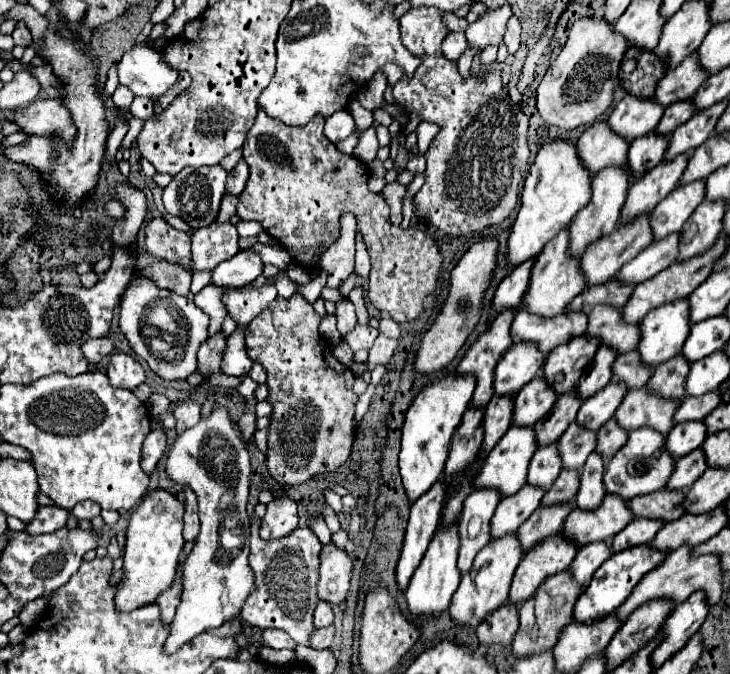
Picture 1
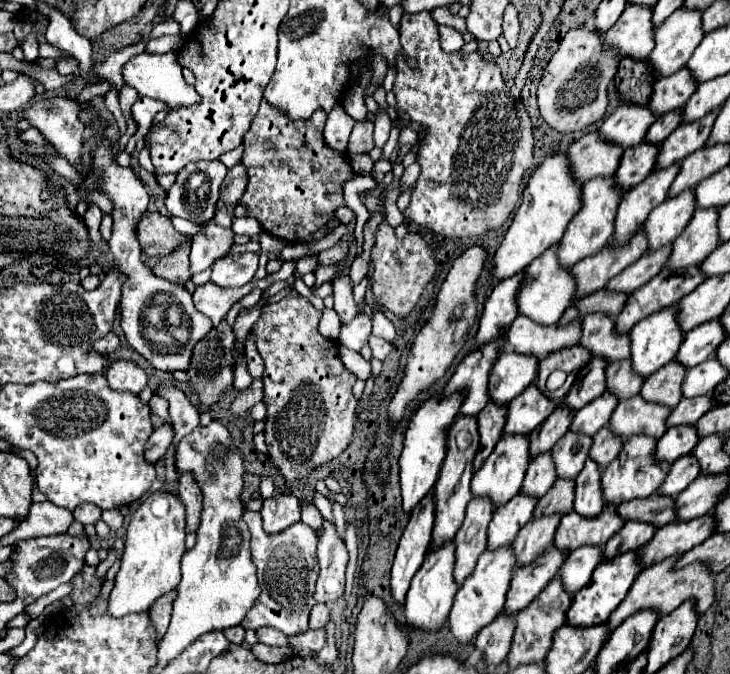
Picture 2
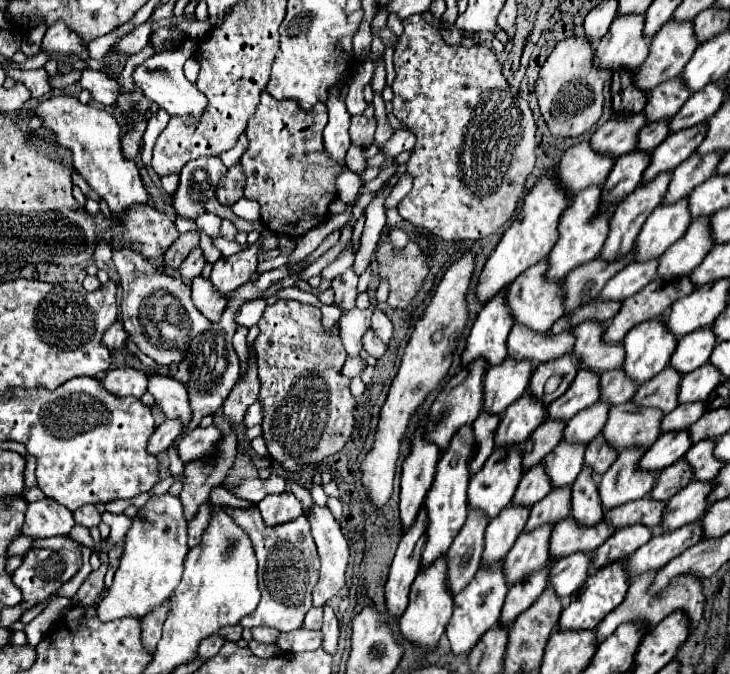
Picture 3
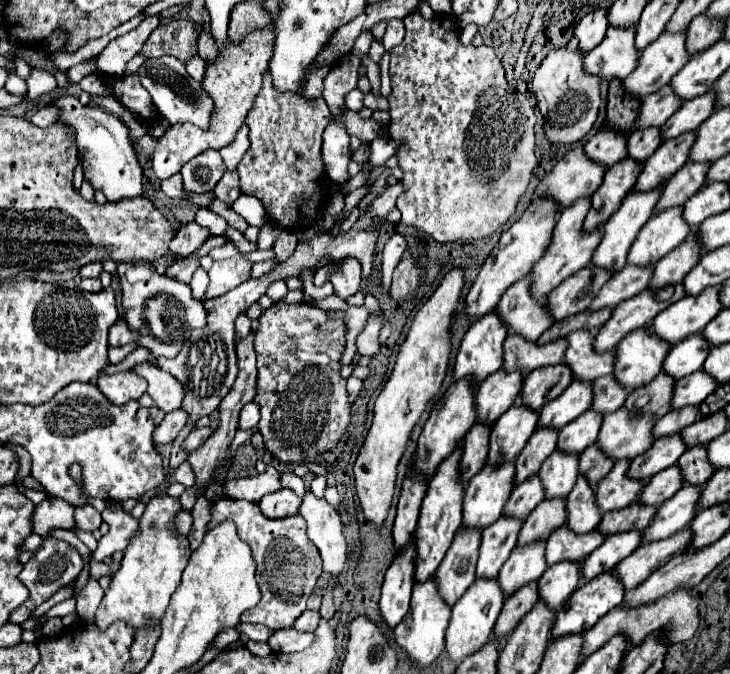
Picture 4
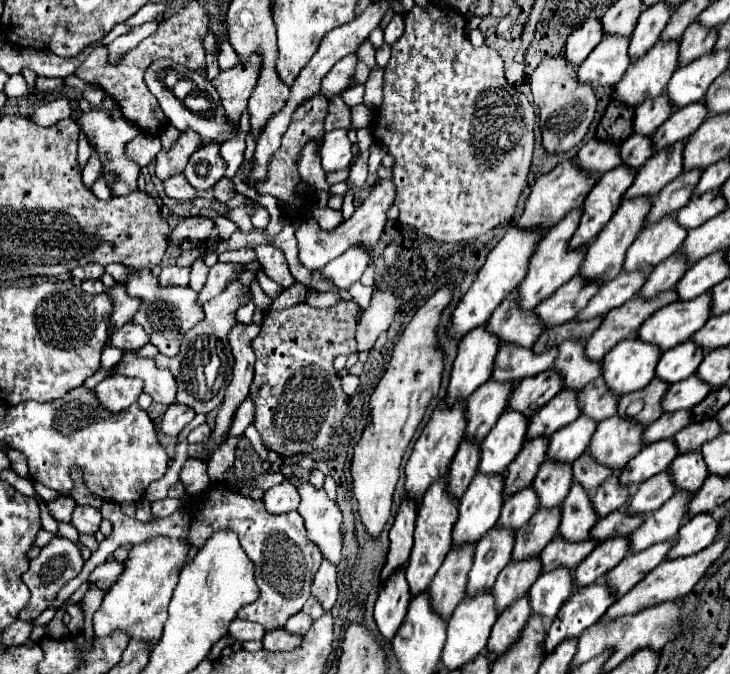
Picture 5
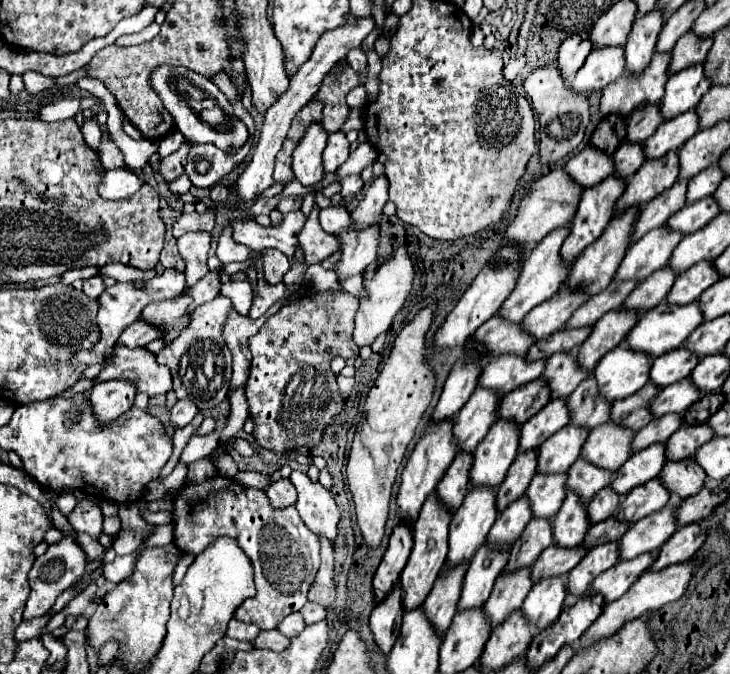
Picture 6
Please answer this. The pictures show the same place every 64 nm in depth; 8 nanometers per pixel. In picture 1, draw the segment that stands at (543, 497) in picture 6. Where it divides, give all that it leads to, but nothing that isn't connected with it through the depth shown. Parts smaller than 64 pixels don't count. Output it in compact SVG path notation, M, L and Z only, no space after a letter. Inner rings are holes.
M572 422L564 432L564 436L558 440L562 466L572 470L582 470L586 458L594 448L596 448L596 430L580 428L576 422Z

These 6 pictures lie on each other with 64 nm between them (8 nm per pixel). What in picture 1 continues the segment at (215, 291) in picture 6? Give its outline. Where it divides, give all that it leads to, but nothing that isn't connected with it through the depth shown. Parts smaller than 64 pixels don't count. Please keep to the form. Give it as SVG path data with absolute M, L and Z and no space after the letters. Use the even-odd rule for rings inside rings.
M254 250L238 252L236 256L226 260L224 264L218 264L212 270L212 284L222 288L246 286L262 274L262 268L264 268L264 262L258 252Z

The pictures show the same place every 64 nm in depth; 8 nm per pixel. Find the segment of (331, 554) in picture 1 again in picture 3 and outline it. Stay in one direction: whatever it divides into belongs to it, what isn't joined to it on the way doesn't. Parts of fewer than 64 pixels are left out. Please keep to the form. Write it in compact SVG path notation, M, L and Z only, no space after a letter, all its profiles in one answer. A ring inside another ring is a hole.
M314 506L308 518L312 526L312 536L318 546L320 556L320 580L314 586L312 600L314 606L324 606L340 588L344 588L344 570L348 564L348 544L328 508Z

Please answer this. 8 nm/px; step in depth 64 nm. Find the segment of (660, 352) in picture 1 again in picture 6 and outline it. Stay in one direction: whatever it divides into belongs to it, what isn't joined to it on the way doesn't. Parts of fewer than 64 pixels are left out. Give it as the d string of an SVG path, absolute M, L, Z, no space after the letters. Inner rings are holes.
M626 344L610 350L594 368L600 394L606 400L622 400L638 392L650 380L652 358L646 352L634 352Z

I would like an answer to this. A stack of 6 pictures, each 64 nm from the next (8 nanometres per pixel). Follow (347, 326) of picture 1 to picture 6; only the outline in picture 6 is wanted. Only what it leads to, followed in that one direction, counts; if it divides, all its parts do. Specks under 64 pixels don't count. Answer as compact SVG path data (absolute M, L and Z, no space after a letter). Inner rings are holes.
M372 228L372 232L360 232L360 236L344 236L342 256L334 266L338 280L362 274L370 264L376 262L378 238L380 238L378 228Z

